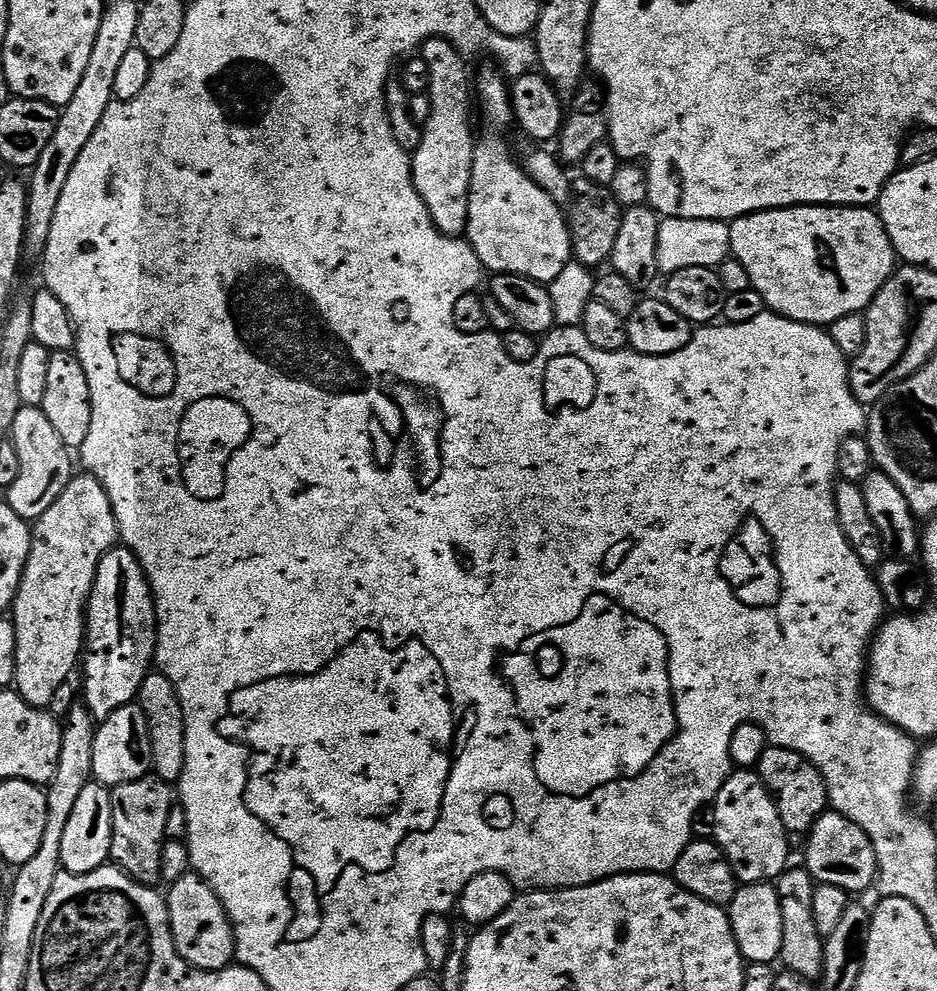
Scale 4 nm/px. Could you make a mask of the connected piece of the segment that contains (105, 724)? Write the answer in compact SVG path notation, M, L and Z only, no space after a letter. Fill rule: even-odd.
M133 702L111 712L99 721L94 738L94 766L92 780L111 790L126 782L149 775L152 767L152 743L148 723L139 703Z

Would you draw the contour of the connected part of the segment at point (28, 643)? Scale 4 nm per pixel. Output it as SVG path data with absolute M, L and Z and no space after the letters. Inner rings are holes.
M87 474L73 475L72 481L66 486L66 490L62 490L62 494L54 502L54 506L50 506L50 510L46 510L46 514L39 516L34 522L32 528L32 545L30 546L30 554L28 561L24 567L24 573L20 579L20 588L16 591L16 600L12 603L10 609L10 619L13 626L16 628L16 682L14 685L15 691L19 692L20 696L30 706L35 708L47 709L54 698L54 693L58 690L58 686L62 686L70 680L71 672L78 668L78 661L81 659L82 653L86 647L86 601L88 592L92 589L92 583L96 577L96 567L101 558L104 557L109 550L117 547L118 544L118 529L116 527L116 519L114 518L114 510L110 498L106 494L106 490L102 486L102 482L98 482L94 477Z

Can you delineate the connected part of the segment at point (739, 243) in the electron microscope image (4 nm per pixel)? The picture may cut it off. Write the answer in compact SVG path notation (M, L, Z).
M801 206L799 208L771 208L769 212L752 212L749 216L739 216L731 221L727 229L730 234L730 246L732 247L731 259L742 262L746 266L746 274L750 274L752 290L757 291L764 299L764 307L769 312L775 312L778 316L785 316L799 324L815 324L817 326L831 326L838 322L838 318L846 318L846 314L855 312L863 313L870 302L882 290L885 282L892 277L892 273L898 267L898 257L892 248L890 238L884 229L884 223L879 215L868 206Z

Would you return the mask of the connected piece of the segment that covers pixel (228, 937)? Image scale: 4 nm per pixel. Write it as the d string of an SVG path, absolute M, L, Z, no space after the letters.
M189 874L171 881L168 901L168 921L172 927L172 937L178 954L188 964L207 972L220 972L233 963L236 954L236 936L228 920L228 912L214 894L214 890L205 884L201 877Z

